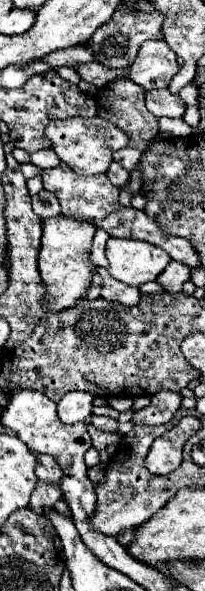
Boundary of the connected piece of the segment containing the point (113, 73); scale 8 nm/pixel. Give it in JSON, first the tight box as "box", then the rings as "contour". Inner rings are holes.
{"box":[73,62,129,88],"contour":[[[87,62],[87,64],[75,64],[73,66],[75,72],[81,76],[81,80],[95,84],[97,88],[105,86],[107,82],[115,80],[115,78],[125,78],[129,70],[111,70],[101,66],[99,62]]]}

